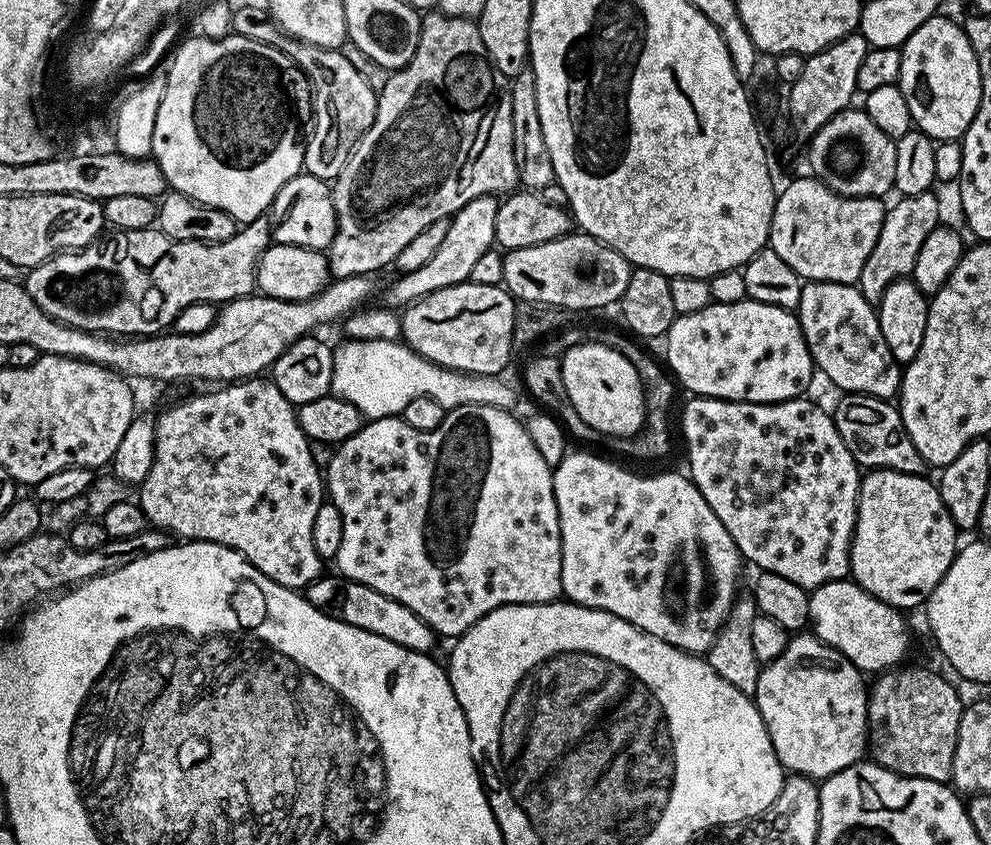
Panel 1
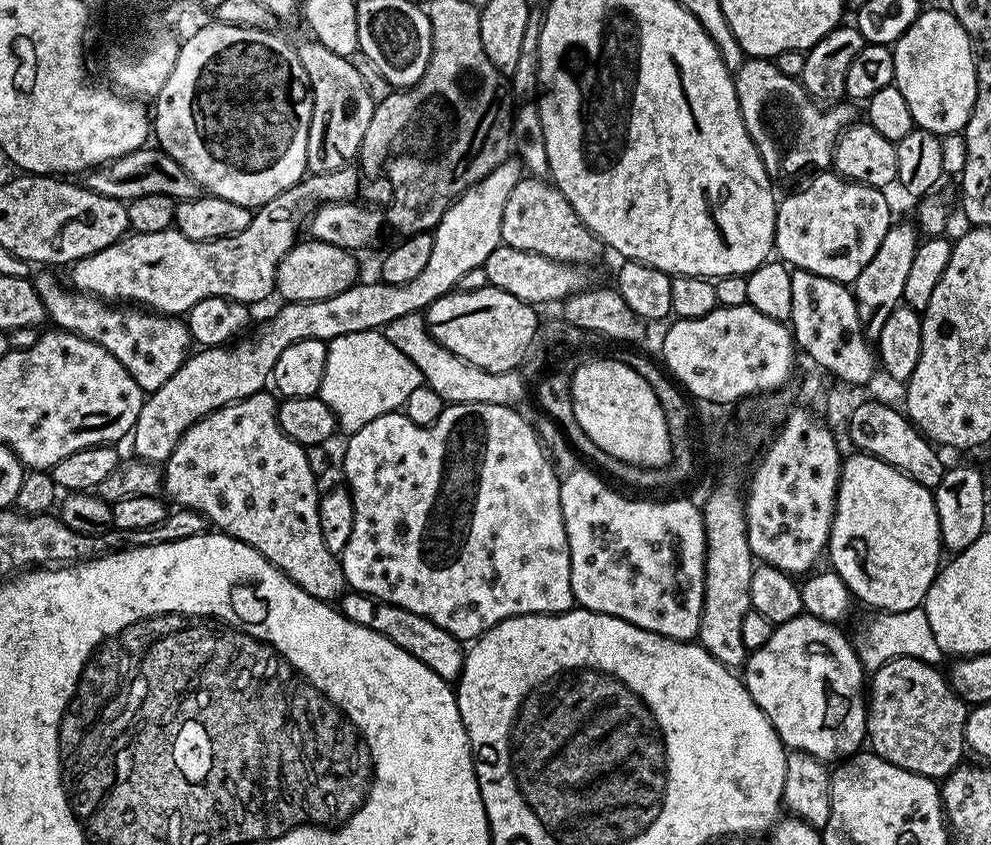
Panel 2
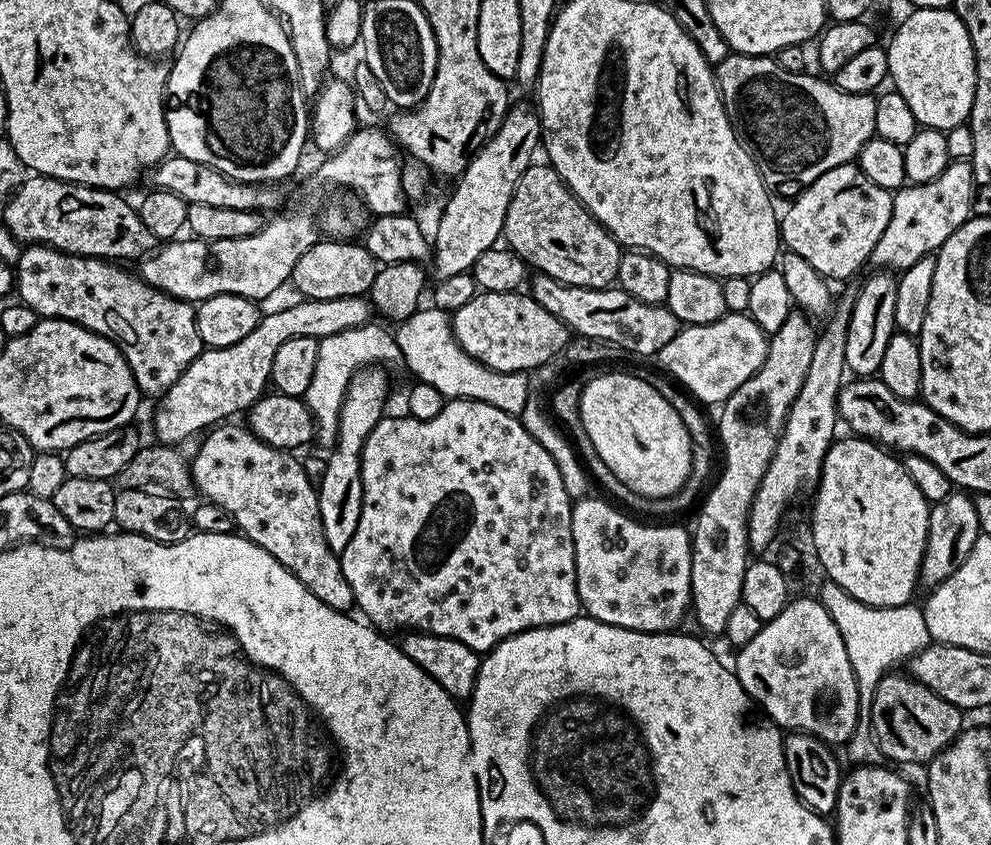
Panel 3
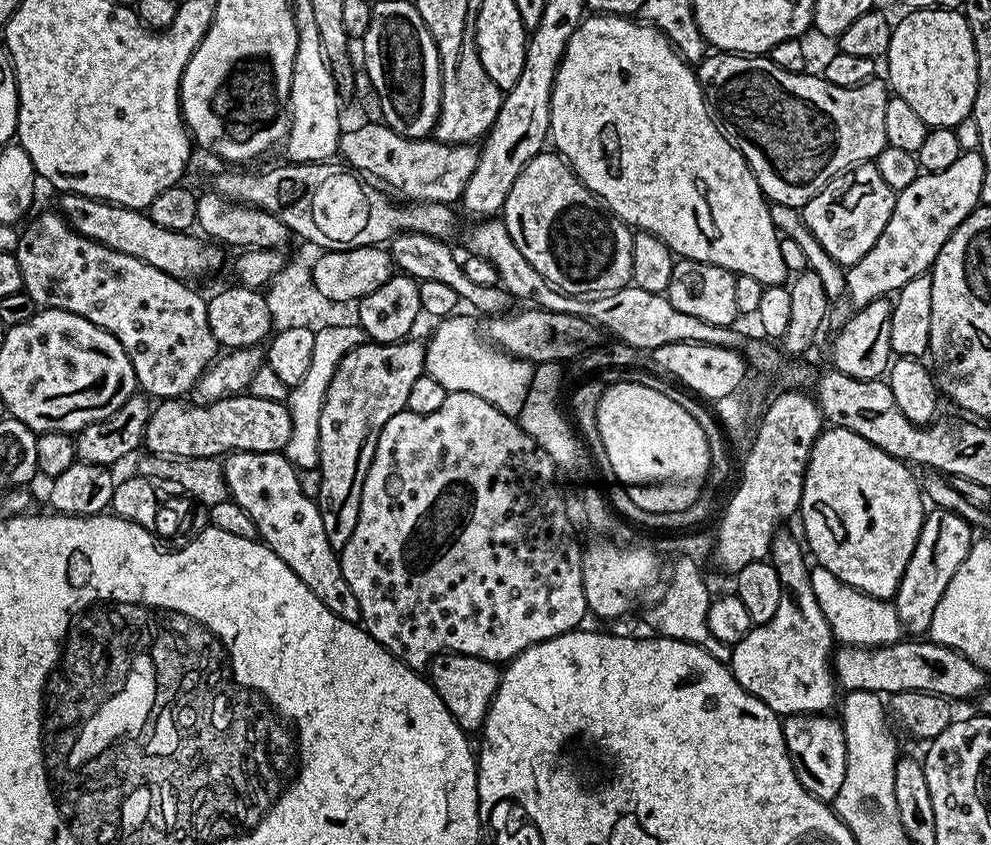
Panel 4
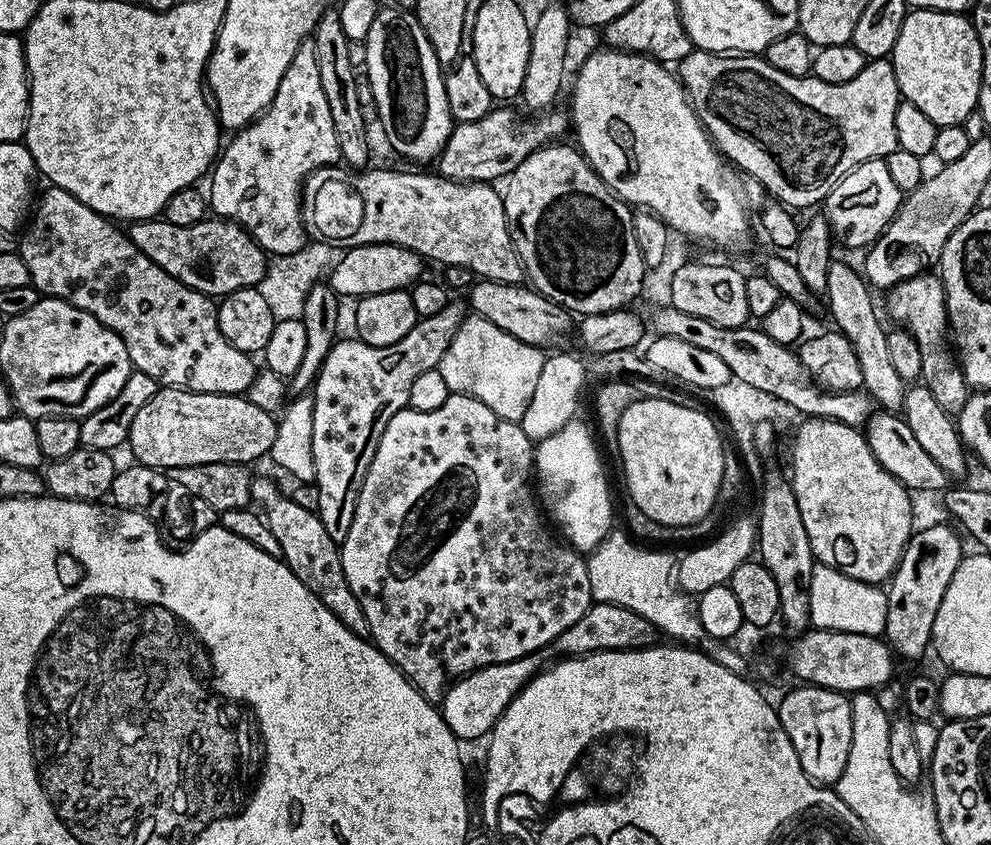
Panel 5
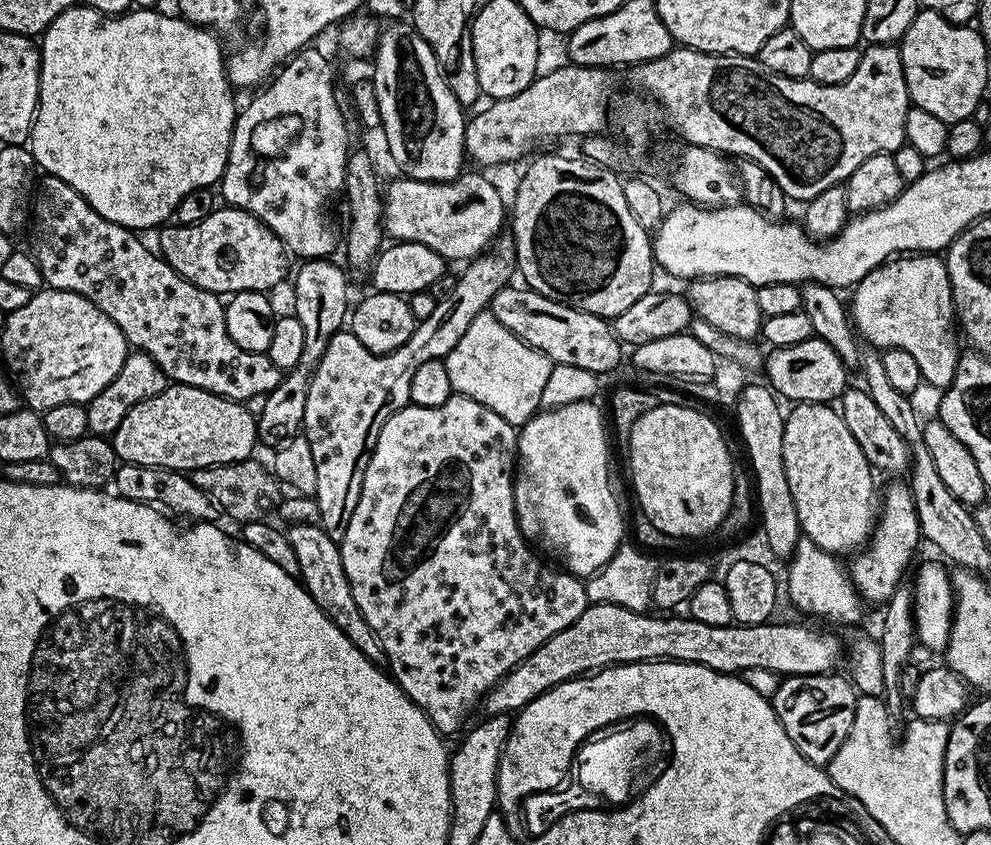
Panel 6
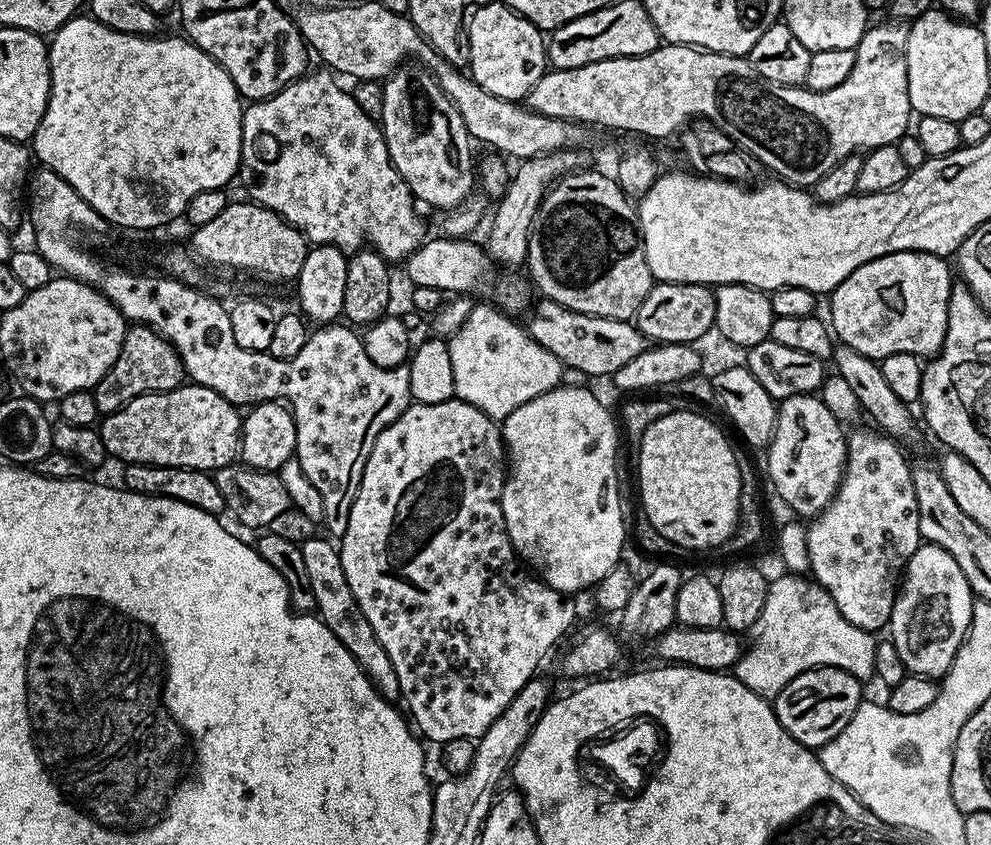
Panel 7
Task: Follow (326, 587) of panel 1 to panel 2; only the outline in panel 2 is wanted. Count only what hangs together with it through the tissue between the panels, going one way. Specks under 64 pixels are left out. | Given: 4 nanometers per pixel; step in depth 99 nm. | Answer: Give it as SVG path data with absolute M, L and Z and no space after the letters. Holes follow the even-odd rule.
M351 590L345 591L340 597L338 607L339 615L345 616L349 624L357 624L367 631L376 632L383 639L394 642L397 648L411 656L415 663L426 666L437 678L445 682L459 681L466 648L461 641L454 638L454 634L442 630L442 626L434 626L434 622L418 614L410 614L410 610L402 610L402 606L373 600L370 596Z

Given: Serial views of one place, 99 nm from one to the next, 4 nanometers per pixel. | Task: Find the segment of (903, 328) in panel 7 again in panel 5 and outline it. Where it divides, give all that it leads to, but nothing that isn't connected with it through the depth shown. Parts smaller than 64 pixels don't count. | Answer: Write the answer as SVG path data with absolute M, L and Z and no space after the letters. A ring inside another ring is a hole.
M921 274L904 280L887 293L888 312L918 342L922 350L923 387L938 398L938 406L950 414L959 414L970 395L957 353L950 347L948 310L944 307L944 287L939 275Z

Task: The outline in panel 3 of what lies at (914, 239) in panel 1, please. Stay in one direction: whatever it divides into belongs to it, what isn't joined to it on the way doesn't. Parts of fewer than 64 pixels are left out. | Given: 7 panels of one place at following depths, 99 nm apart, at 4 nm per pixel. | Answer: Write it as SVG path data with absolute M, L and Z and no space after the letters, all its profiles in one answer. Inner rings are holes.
M876 270L873 273L873 276L861 286L860 293L855 293L846 334L844 363L849 373L860 378L868 378L879 373L882 354L886 354L886 346L893 332L897 331L894 322L894 302L898 302L897 277L888 270Z

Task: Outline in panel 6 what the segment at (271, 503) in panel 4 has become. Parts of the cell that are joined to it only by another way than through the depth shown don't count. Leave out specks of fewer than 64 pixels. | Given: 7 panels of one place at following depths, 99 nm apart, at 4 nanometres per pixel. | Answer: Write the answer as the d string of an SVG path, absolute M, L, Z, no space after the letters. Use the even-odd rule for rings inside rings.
M293 524L287 529L290 546L294 546L294 555L298 557L299 579L302 581L303 591L308 593L308 599L316 603L316 607L324 611L334 626L350 642L354 642L357 653L365 661L380 666L385 663L384 651L374 634L370 630L370 622L358 610L358 602L354 602L354 594L350 590L350 582L346 578L346 570L342 566L342 554L337 541L330 538L319 524Z

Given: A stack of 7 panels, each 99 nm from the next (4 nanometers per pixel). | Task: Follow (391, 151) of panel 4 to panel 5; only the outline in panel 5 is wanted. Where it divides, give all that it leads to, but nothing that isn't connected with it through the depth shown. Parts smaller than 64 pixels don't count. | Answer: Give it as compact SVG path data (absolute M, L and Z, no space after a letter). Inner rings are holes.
M496 106L482 118L465 124L457 123L452 129L446 146L438 157L439 175L447 180L465 182L496 182L496 179L507 178L528 155L537 148L545 147L555 141L570 128L570 120L557 110L544 110L537 120L520 121L508 106Z

